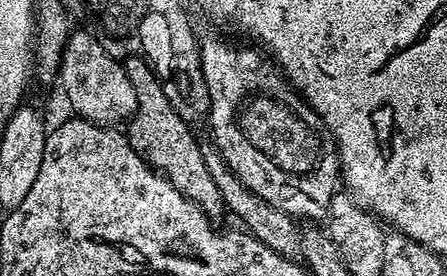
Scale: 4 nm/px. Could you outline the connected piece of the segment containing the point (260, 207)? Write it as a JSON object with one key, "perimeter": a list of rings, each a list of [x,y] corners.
{"perimeter":[[[202,145],[201,151],[207,160],[207,172],[211,172],[211,180],[215,180],[215,184],[223,196],[226,211],[230,215],[233,213],[242,222],[240,225],[248,233],[255,235],[263,244],[267,244],[267,248],[271,248],[271,252],[279,252],[279,256],[284,258],[300,259],[303,230],[302,227],[297,227],[300,225],[293,216],[286,213],[285,210],[279,210],[271,204],[267,204],[259,196],[255,196],[255,192],[251,192],[251,188],[247,188],[247,184],[243,184],[243,180],[239,180],[239,176],[235,176],[235,172],[231,172],[227,160],[223,160],[221,151],[217,149],[216,145]]]}

